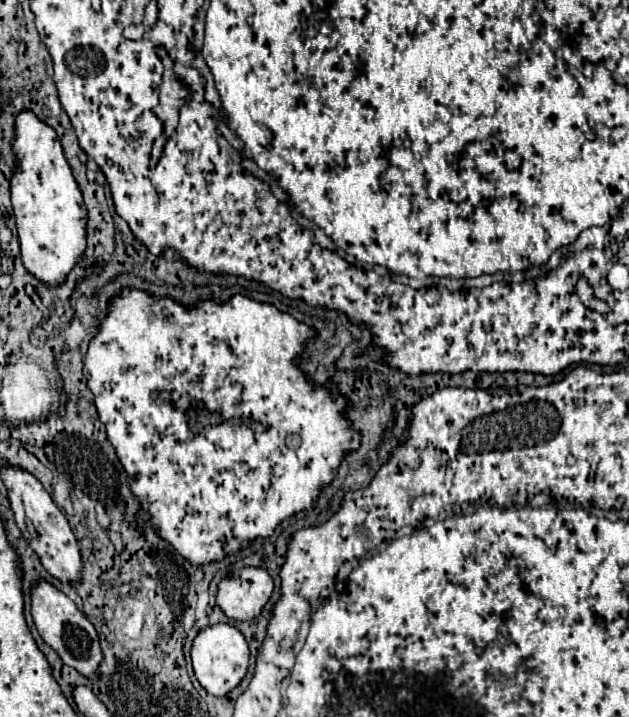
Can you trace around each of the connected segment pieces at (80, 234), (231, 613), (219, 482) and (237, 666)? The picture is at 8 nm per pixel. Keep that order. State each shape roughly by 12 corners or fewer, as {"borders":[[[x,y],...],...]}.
{"borders":[[[16,116],[10,192],[24,266],[62,284],[88,216],[54,128]],[[262,568],[220,582],[216,602],[232,620],[254,620],[274,592]],[[122,288],[82,372],[192,566],[314,508],[360,448],[242,294]],[[230,624],[192,644],[194,674],[226,696],[248,672],[250,648]]]}

